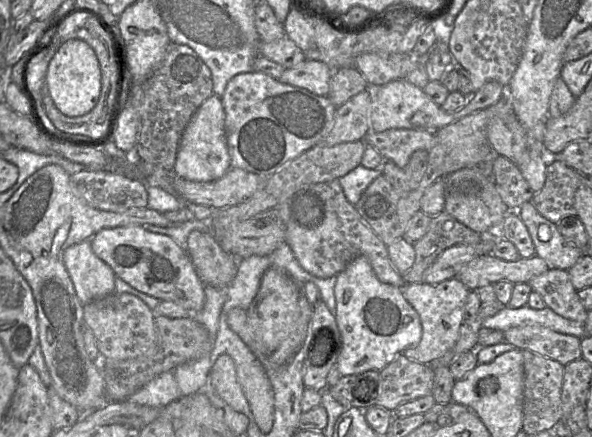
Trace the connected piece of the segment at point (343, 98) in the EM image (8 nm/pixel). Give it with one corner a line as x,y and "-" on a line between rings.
339,68
333,71
328,98
336,107
339,107
368,88
371,87
358,69

